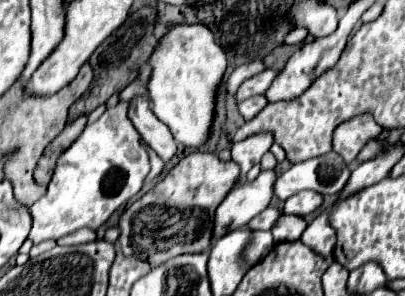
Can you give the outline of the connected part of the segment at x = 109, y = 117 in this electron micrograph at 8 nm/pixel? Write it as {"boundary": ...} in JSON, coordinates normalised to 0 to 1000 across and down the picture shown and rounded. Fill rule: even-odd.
{"boundary":[[[319,338],[264,365],[244,405],[215,419],[205,453],[146,527],[116,655],[77,696],[81,770],[72,811],[96,824],[116,804],[146,811],[195,770],[240,777],[264,736],[323,676],[368,588],[368,520],[353,466],[319,405]]]}

